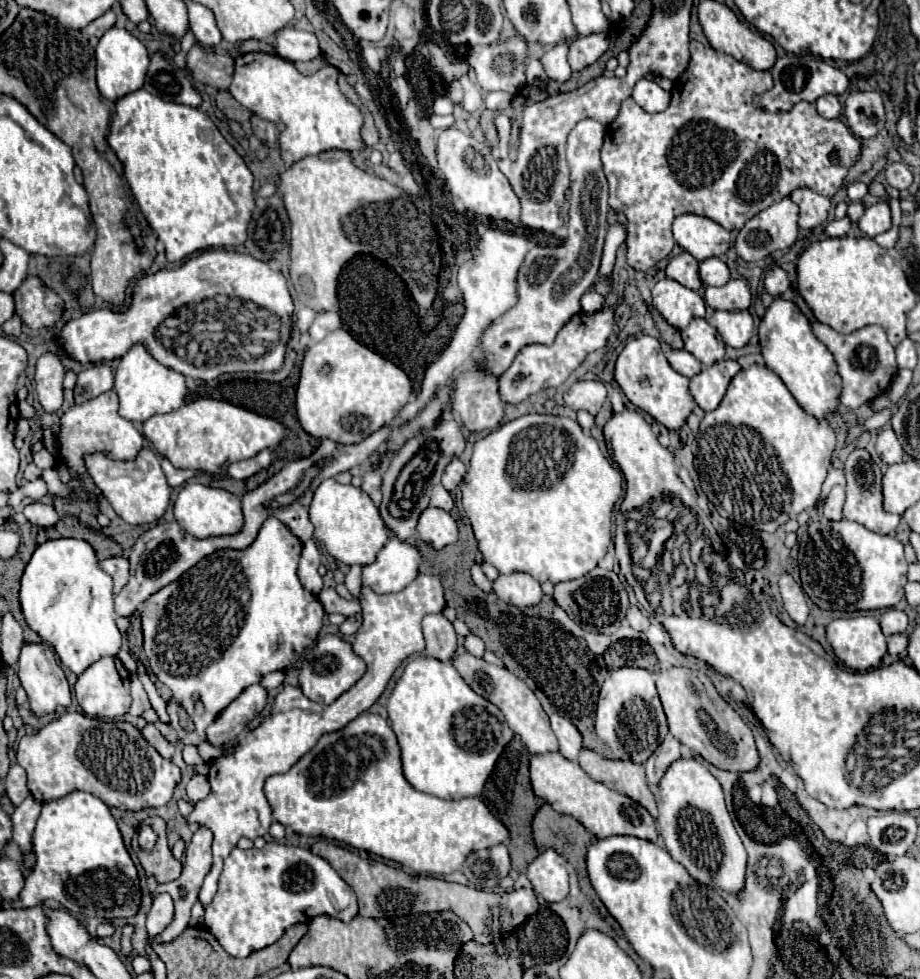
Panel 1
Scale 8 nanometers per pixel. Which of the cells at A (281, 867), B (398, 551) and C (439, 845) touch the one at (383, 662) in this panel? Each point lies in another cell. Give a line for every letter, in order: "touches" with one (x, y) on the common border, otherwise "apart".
A: touches (219, 876)
B: touches (391, 592)
C: touches (299, 759)

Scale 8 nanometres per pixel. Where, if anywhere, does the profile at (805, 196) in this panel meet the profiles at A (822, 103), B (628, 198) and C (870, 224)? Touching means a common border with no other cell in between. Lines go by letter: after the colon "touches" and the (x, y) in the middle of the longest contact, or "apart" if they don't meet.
A: apart
B: touches (811, 189)
C: apart

